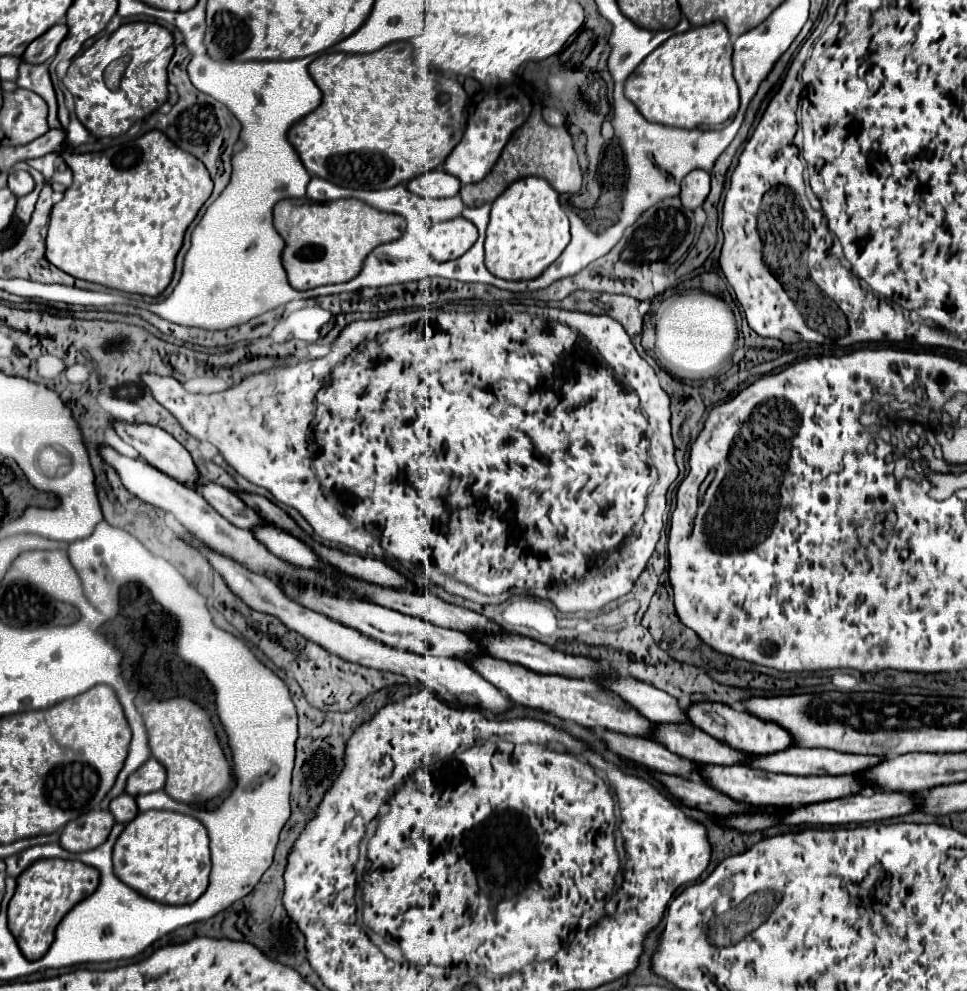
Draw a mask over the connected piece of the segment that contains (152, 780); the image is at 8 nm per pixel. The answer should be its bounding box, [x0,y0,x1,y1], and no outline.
[126,758,166,796]

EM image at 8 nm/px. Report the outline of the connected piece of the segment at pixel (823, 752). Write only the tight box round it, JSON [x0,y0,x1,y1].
[750,748,884,776]

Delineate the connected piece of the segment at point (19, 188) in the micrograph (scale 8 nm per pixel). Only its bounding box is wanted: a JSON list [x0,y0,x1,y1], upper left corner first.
[8,170,34,196]

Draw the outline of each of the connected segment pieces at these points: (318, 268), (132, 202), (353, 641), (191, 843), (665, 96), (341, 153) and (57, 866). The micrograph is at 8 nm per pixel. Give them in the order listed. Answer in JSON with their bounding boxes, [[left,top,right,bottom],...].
[[274,198,406,290],[46,130,212,298],[190,540,512,714],[114,810,210,904],[624,22,740,130],[288,42,466,190],[8,858,100,960]]

